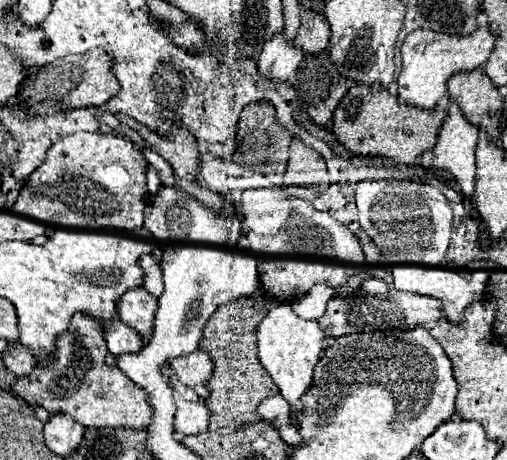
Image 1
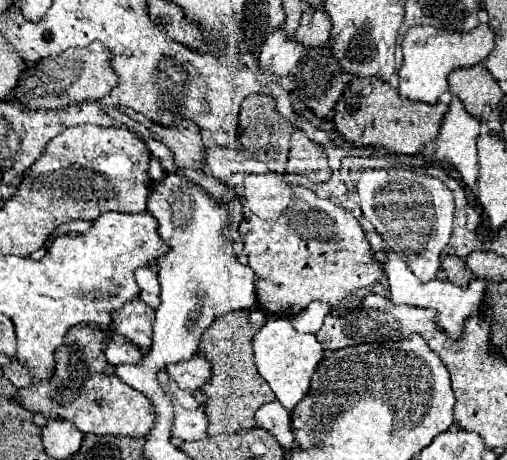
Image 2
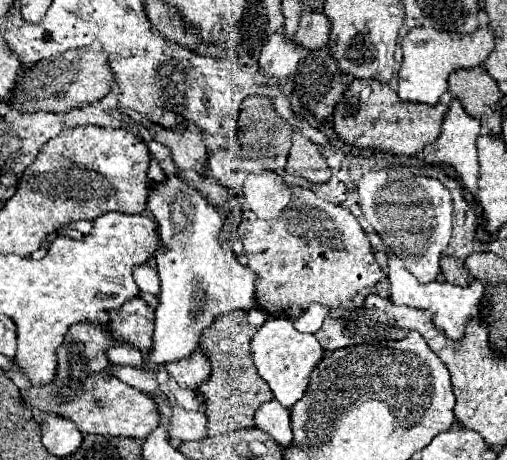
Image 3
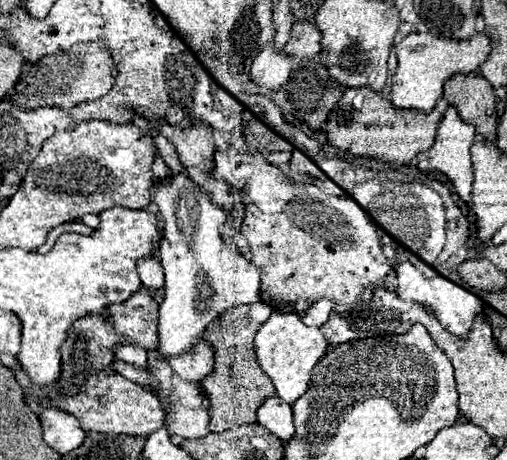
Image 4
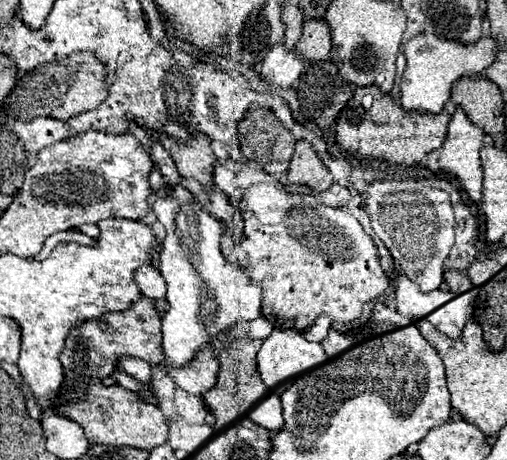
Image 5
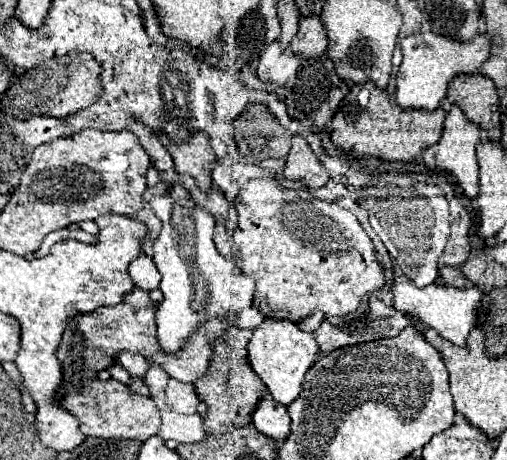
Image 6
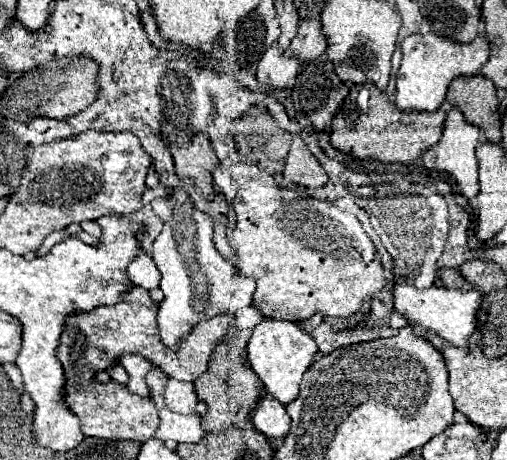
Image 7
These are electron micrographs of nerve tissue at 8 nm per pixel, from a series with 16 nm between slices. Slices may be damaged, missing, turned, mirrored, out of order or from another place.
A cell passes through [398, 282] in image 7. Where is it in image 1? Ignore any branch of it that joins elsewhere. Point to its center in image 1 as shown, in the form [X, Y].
[408, 276]

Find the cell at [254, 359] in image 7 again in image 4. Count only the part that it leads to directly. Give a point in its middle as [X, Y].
[289, 353]

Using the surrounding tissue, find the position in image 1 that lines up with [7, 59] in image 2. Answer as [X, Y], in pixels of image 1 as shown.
[5, 67]

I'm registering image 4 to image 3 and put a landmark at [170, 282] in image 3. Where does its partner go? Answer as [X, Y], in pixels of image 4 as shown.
[174, 278]

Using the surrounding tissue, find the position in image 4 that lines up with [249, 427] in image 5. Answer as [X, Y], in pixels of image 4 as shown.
[260, 435]

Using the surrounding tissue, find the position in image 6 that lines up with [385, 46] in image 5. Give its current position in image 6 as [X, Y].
[382, 41]

